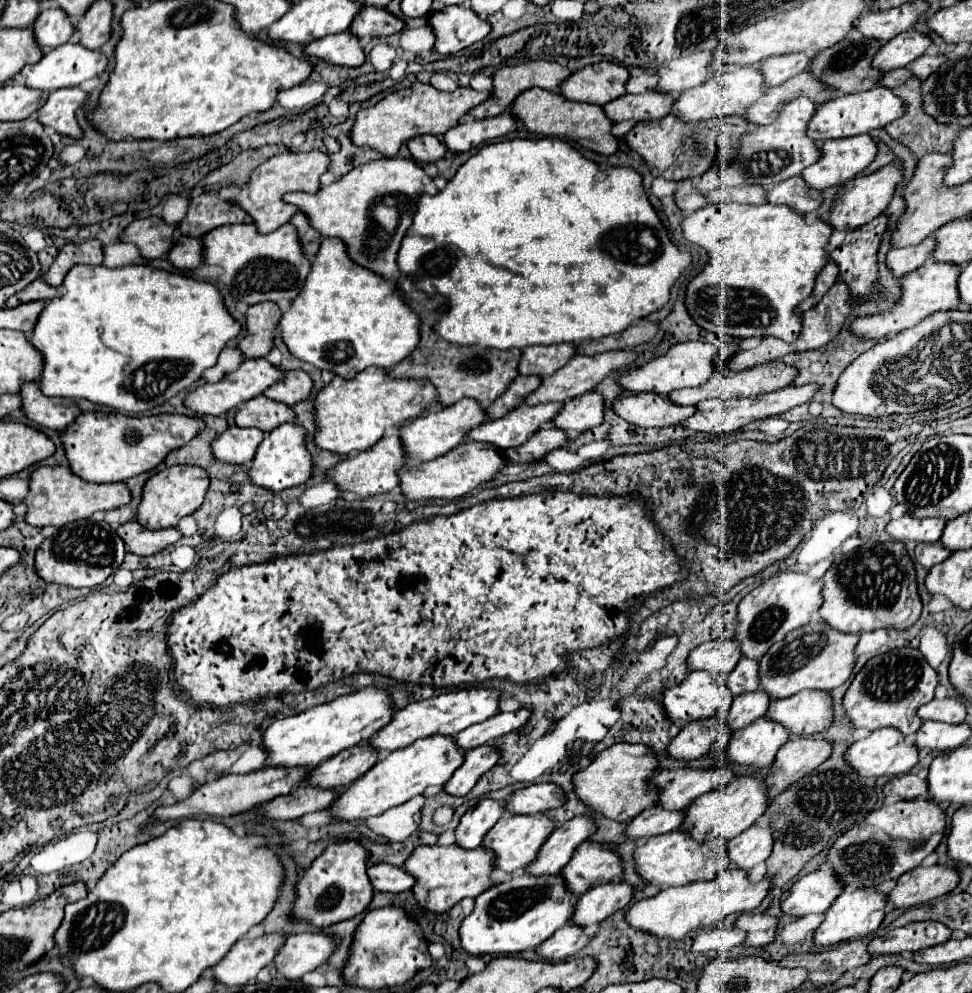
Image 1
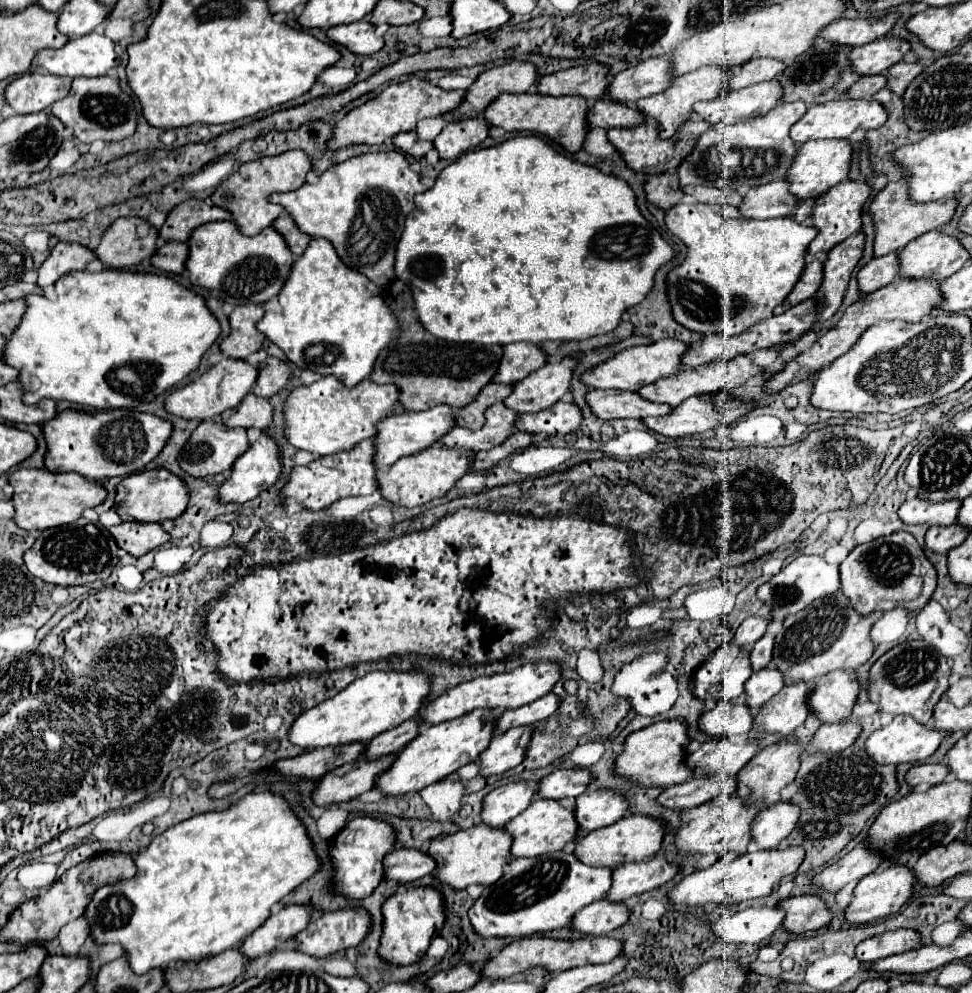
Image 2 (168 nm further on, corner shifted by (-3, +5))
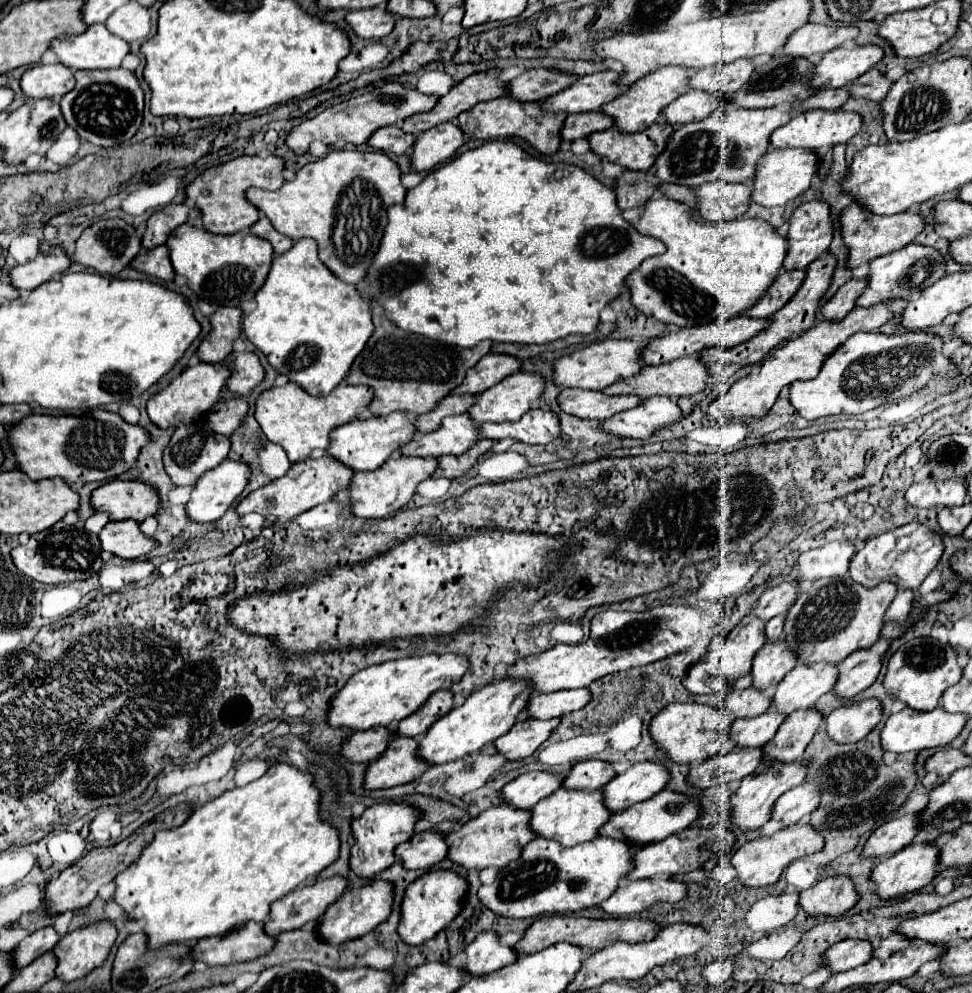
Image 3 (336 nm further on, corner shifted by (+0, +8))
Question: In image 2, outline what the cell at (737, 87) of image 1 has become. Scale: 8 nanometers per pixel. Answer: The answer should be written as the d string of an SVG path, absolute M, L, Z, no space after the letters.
M702 66L694 72L688 72L684 76L678 76L674 80L674 84L660 92L660 94L654 94L650 98L642 98L636 102L636 106L640 108L640 112L644 112L648 118L660 122L660 138L672 138L674 132L686 122L690 120L690 116L694 114L694 104L698 100L710 100L710 98L716 98L718 94L722 94L722 90L726 90L726 72L724 70L718 70L714 66Z

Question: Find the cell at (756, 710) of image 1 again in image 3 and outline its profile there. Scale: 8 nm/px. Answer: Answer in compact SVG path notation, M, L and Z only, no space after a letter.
M783 639L767 641L753 659L753 687L761 691L775 689L783 681L783 677L799 663L793 653L795 651L791 651L787 643L783 643Z

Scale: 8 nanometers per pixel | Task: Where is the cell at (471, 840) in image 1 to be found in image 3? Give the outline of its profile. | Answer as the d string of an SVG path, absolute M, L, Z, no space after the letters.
M531 771L511 783L501 791L501 797L507 805L517 809L531 809L535 803L545 799L545 795L555 793L563 785L563 777L549 771Z

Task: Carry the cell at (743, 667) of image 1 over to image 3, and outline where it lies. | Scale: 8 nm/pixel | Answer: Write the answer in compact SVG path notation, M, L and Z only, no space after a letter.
M777 615L777 617L773 617L773 619L767 621L767 625L765 625L765 635L767 635L769 641L781 637L781 633L783 633L783 623L785 623L785 615Z

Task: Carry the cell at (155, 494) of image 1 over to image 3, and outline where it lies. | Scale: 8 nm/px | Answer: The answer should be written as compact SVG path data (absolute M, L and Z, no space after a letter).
M109 481L91 493L91 507L107 513L111 521L143 521L157 513L159 497L141 481Z

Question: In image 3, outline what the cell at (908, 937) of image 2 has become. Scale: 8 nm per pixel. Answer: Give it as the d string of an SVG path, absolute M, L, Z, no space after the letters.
M845 939L835 943L835 947L829 947L829 951L825 951L823 965L829 967L833 973L839 973L867 963L869 957L871 957L871 945L867 941Z

